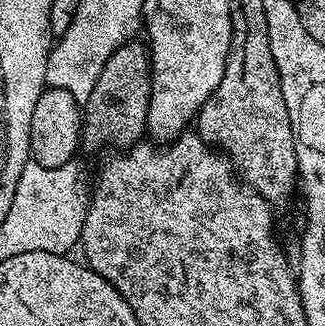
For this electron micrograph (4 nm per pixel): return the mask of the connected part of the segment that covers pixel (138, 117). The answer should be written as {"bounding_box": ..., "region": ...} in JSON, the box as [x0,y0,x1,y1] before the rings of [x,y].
{"bounding_box":[82,40,151,150],"region":[[[140,40],[124,42],[108,58],[88,100],[82,105],[83,147],[96,150],[114,138],[119,138],[124,146],[139,141],[147,129],[151,90],[151,55],[147,45]]]}

